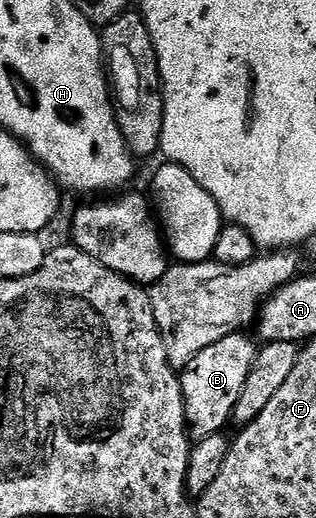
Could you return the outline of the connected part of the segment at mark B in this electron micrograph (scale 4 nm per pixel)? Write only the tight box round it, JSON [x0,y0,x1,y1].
[182,333,257,440]

